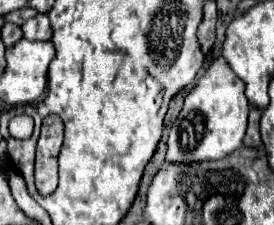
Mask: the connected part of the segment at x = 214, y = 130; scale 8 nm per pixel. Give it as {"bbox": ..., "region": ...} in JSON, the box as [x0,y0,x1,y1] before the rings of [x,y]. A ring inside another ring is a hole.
{"bbox":[166,58,250,164],"region":[[[224,58],[214,60],[198,84],[188,92],[182,112],[170,126],[166,160],[172,164],[196,164],[204,160],[222,160],[224,156],[236,152],[242,146],[242,138],[246,134],[248,112],[250,104],[244,96],[244,82],[236,78]],[[194,132],[202,132],[200,140],[194,140],[198,138]]]}

